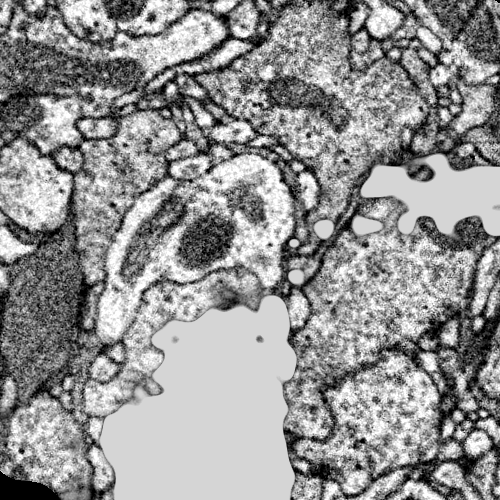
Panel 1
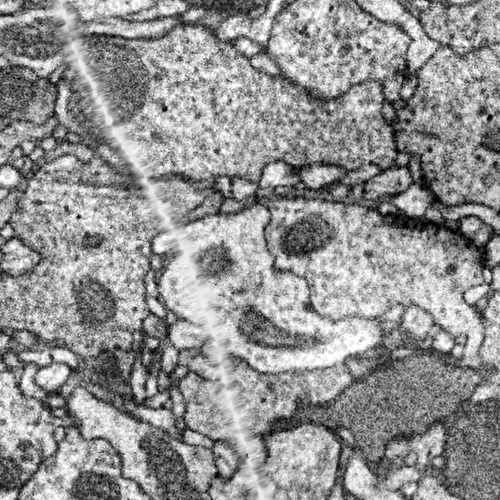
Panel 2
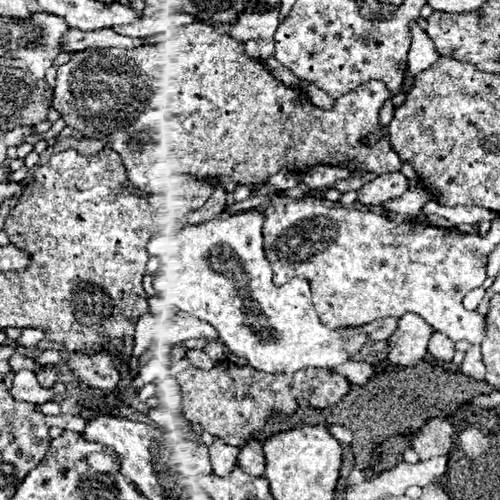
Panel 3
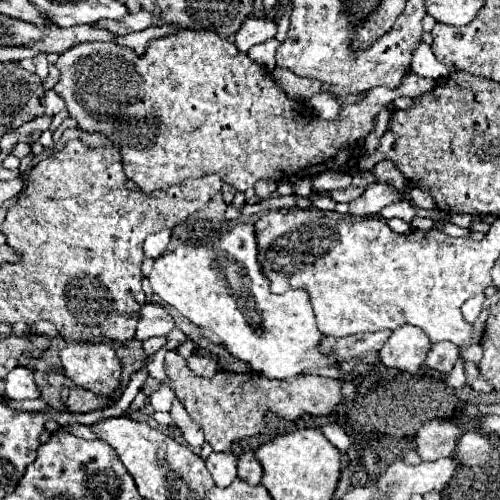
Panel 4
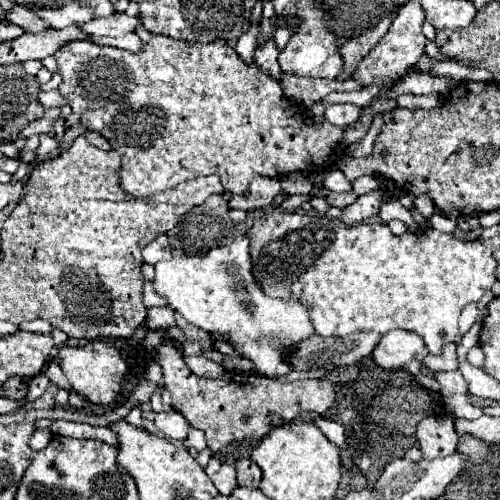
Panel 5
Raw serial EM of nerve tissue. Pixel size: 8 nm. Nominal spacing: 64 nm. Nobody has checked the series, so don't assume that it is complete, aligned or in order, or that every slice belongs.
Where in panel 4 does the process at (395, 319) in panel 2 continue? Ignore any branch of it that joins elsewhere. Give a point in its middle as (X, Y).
(350, 348)

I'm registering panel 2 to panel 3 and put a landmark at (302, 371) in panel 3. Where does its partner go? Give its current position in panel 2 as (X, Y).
(300, 369)

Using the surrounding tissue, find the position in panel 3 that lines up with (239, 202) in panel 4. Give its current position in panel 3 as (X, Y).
(238, 197)

